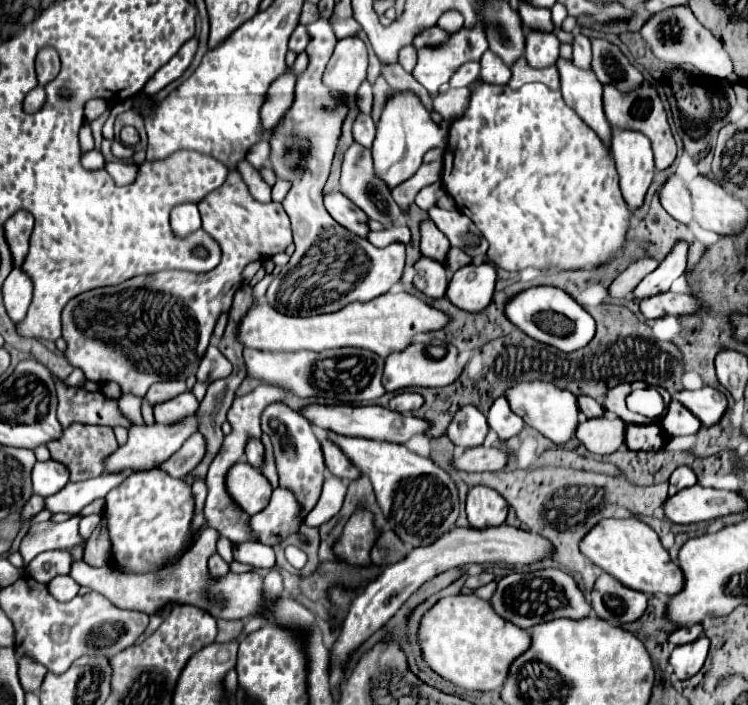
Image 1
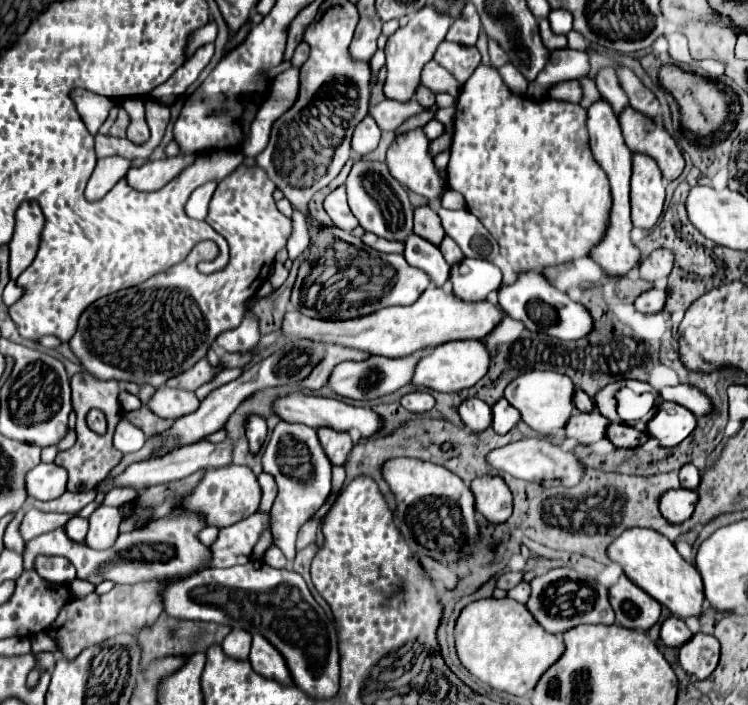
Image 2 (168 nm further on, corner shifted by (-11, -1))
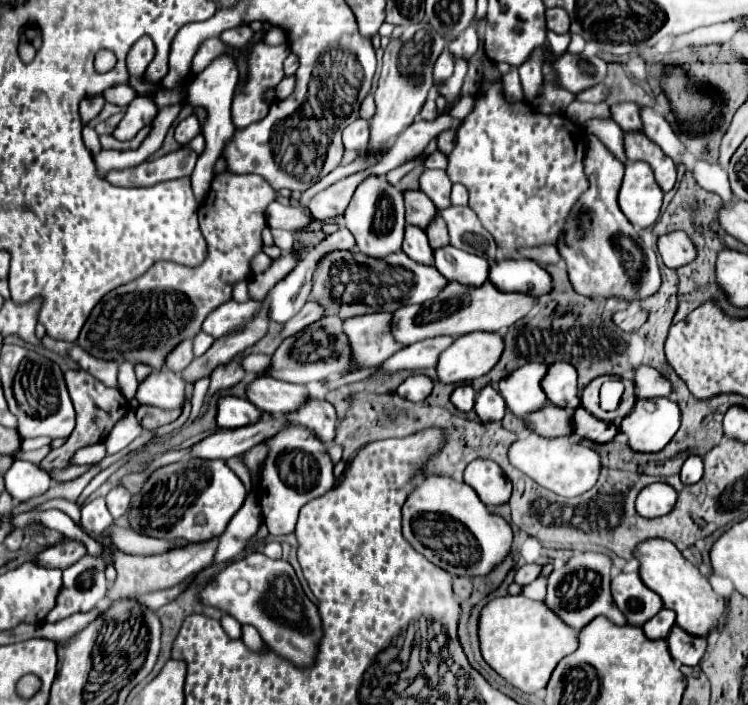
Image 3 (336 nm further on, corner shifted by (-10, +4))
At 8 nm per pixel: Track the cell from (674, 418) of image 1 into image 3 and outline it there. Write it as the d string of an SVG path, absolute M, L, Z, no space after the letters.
M668 397L636 399L634 409L620 421L620 431L628 435L628 447L638 453L664 449L680 427L680 409Z

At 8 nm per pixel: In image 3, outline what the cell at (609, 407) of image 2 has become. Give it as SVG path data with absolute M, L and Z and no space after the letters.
M598 377L598 379L590 381L584 387L584 391L580 393L580 401L582 401L582 407L586 411L590 411L594 417L598 417L602 421L610 421L610 413L608 411L602 411L600 405L598 405L598 393L600 393L600 387L602 387L604 381L606 381L606 377Z

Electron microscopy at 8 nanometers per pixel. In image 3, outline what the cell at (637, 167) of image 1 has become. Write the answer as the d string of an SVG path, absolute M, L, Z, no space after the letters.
M636 161L626 165L624 181L618 191L618 205L636 229L646 229L658 221L662 195L646 163Z

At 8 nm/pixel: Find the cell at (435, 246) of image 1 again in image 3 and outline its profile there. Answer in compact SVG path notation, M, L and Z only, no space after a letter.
M404 191L404 207L406 207L406 223L426 229L428 223L436 215L436 205L422 191Z

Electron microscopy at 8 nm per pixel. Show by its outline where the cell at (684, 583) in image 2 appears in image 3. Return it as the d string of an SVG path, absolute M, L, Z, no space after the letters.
M648 539L636 547L636 559L640 561L640 579L646 587L656 591L666 609L676 611L676 625L694 637L708 637L716 627L724 625L726 601L718 597L710 581L688 563L682 553L666 539Z

